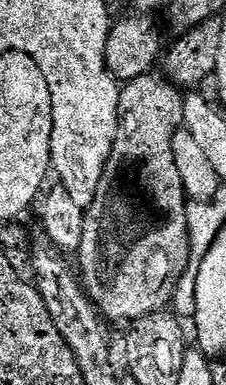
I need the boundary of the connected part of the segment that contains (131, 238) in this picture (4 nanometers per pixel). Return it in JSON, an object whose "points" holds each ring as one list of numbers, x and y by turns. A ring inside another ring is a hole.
{"points":[[157,72,144,74,121,86,115,144,95,200,85,210,83,240,75,255,76,261,81,261,79,276,86,293,110,323,131,324,136,318,164,311,172,303,173,291,191,264,190,203,185,197,173,151,175,132,185,125,184,103,182,87,173,85]]}

